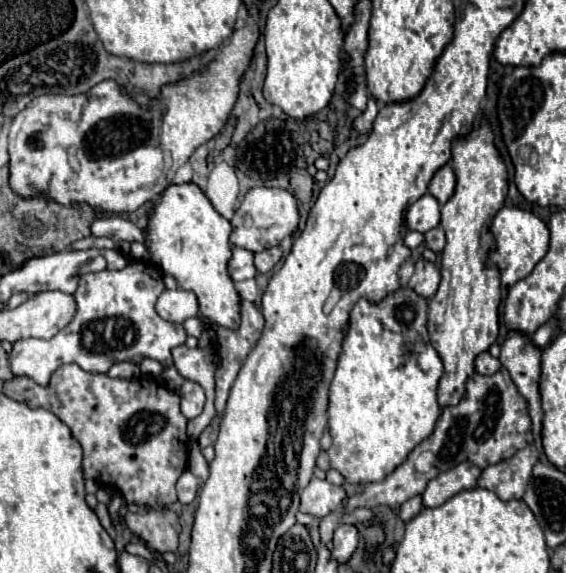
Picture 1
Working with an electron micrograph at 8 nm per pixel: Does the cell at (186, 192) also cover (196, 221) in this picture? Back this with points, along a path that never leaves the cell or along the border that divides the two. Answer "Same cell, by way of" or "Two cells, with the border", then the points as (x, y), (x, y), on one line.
Same cell, by way of (191, 221)

